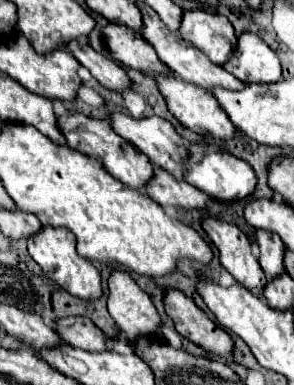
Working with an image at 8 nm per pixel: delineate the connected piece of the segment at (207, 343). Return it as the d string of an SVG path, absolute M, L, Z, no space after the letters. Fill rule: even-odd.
M166 289L164 293L164 309L166 315L174 321L176 331L200 345L204 351L220 355L222 351L232 353L234 341L230 335L220 329L190 297L186 297L178 289Z

